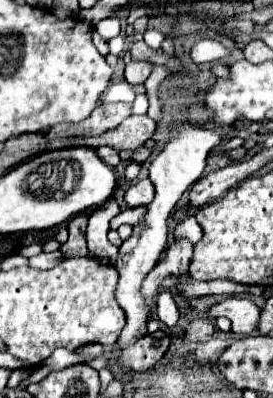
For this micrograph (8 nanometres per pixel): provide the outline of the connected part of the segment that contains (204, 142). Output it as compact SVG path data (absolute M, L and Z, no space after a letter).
M179 123L171 129L171 133L175 137L165 145L165 149L155 157L155 161L149 167L149 179L155 185L155 199L147 205L145 221L141 225L133 227L133 235L119 247L119 261L115 265L115 269L119 273L119 285L117 285L115 297L117 297L119 307L125 311L127 325L125 325L123 333L119 335L119 341L115 343L117 349L125 349L125 347L133 345L137 339L145 337L145 333L147 333L147 319L149 319L147 301L143 301L143 295L141 295L143 277L147 277L147 273L157 265L157 261L161 259L161 253L167 247L167 219L171 217L171 211L175 209L181 195L185 191L189 191L191 185L203 175L205 159L207 159L209 151L221 143L225 131L197 129L197 127Z

